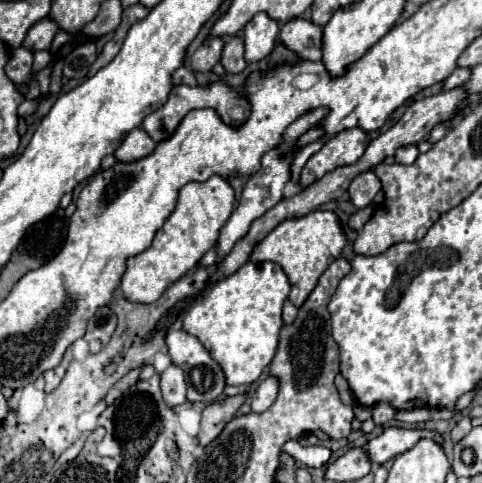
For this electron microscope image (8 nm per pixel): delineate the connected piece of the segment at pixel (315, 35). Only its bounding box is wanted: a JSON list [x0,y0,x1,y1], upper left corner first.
[280,18,322,62]

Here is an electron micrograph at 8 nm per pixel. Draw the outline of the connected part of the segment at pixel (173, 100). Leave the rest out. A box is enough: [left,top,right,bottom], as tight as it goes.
[142,82,250,142]

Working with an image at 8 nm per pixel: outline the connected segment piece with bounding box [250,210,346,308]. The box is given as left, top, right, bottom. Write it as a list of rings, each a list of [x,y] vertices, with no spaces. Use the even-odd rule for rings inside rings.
[[[314,210],[302,218],[284,220],[278,224],[252,252],[252,262],[276,262],[284,268],[290,280],[290,302],[300,308],[308,294],[314,290],[322,272],[340,258],[346,246],[346,234],[340,228],[340,220],[330,210]]]

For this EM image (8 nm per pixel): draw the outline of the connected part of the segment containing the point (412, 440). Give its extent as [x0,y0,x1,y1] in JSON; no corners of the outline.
[364,428,444,464]

